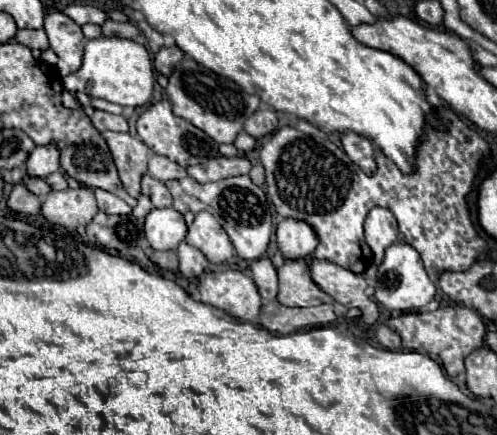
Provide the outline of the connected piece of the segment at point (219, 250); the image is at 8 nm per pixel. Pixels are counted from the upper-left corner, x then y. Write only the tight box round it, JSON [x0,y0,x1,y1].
[185,212,235,262]

